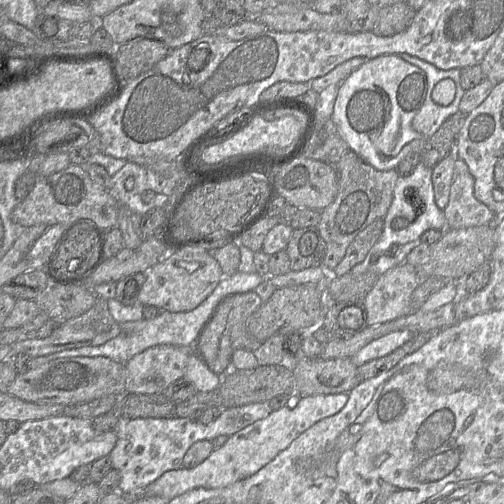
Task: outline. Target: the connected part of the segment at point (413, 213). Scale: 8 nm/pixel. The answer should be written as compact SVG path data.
M420 161L410 175L398 177L392 202L383 219L381 236L366 254L364 260L355 265L349 272L364 273L370 271L382 275L405 261L407 254L420 243L420 237L426 230L446 230L444 213L435 202L431 175L432 168Z

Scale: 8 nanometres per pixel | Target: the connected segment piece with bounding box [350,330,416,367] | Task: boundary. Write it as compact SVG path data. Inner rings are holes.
M409 330L390 332L366 344L350 359L358 367L393 352L410 341L415 334Z

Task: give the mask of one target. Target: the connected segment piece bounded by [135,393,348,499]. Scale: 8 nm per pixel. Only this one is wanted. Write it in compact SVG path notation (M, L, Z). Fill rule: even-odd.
M348 393L294 397L288 405L272 411L267 417L230 436L225 444L213 450L209 457L196 467L165 472L141 492L137 492L135 498L162 497L170 499L196 488L223 488L250 477L316 422L339 412L347 401Z

